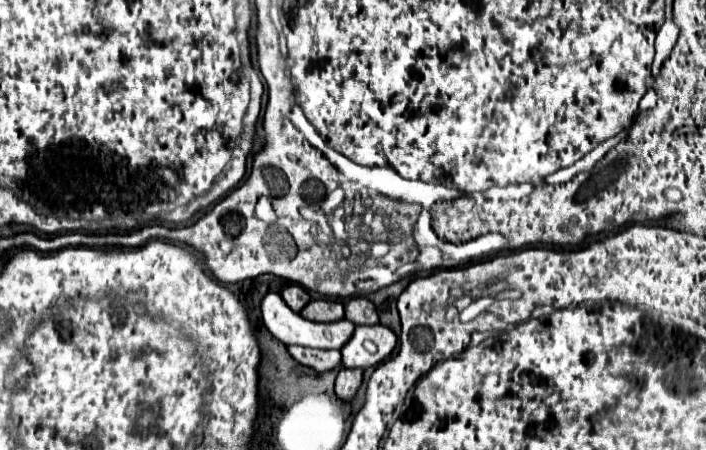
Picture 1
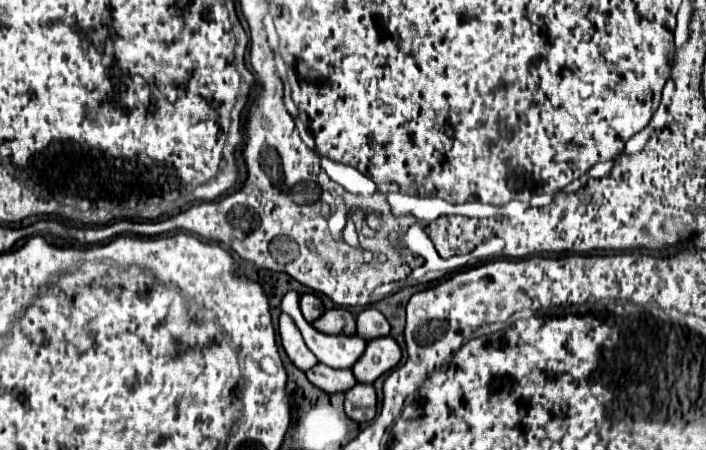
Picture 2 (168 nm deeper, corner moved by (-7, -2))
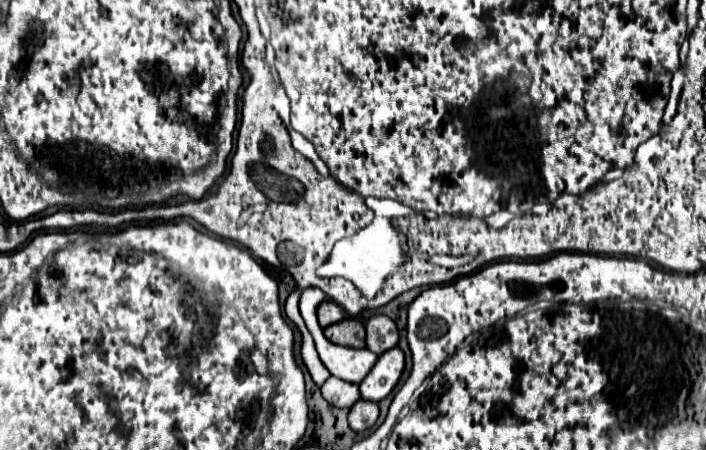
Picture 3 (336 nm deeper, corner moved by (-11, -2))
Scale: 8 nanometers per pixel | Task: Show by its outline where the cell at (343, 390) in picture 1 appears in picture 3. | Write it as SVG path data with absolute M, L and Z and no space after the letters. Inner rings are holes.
M358 400L352 408L350 408L350 428L354 432L364 432L368 428L372 428L378 420L378 404L376 402L368 402L368 400Z

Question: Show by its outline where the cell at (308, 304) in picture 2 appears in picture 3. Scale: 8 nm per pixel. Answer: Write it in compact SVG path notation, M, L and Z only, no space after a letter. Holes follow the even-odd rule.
M324 300L320 306L318 306L318 322L322 328L334 324L334 322L340 322L342 318L346 318L346 312L334 304L332 300Z

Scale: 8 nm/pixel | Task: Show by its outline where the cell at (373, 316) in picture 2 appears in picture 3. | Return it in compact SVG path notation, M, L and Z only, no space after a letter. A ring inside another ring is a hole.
M376 314L366 320L366 346L374 354L382 354L396 344L398 344L398 328L388 316Z

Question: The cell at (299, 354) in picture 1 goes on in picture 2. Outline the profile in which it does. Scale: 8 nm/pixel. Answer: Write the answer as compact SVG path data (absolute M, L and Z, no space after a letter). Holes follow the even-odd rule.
M316 364L312 370L308 370L308 380L320 388L326 394L338 394L348 392L352 386L356 386L356 378L352 370L332 370L324 364Z

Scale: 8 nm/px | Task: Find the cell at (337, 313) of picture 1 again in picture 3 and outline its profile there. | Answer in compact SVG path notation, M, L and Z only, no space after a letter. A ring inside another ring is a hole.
M346 318L340 320L328 328L324 328L324 336L334 342L334 344L342 344L342 346L350 346L350 348L364 348L364 324L358 318Z

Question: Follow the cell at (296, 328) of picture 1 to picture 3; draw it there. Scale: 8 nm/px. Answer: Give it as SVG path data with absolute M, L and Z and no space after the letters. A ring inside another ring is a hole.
M306 288L300 294L300 314L316 342L316 350L320 354L322 364L330 370L332 376L360 384L360 380L364 380L378 356L368 348L348 348L332 344L324 336L316 320L316 306L310 306L310 300L326 300L326 294L320 288Z

